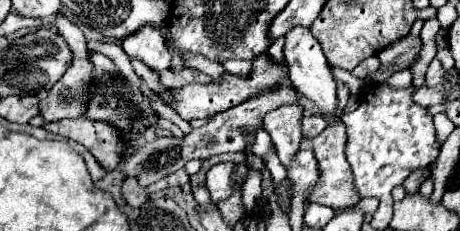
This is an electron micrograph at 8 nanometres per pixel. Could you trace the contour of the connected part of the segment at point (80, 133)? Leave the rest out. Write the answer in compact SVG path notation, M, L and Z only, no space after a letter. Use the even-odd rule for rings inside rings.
M77 118L49 122L43 124L43 128L83 144L107 172L115 170L117 162L121 162L119 148L123 142L117 138L117 134L113 134L111 126L105 126L103 122L87 122L87 118Z

